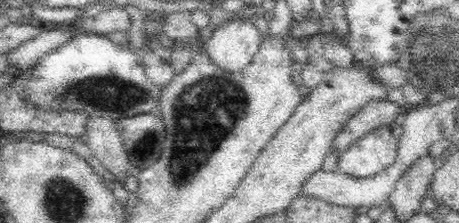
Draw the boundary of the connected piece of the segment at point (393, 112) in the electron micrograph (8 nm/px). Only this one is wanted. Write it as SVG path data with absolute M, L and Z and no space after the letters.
M388 99L370 100L339 131L334 140L333 151L338 155L343 154L357 139L367 133L401 120L406 111L407 109L399 103Z

